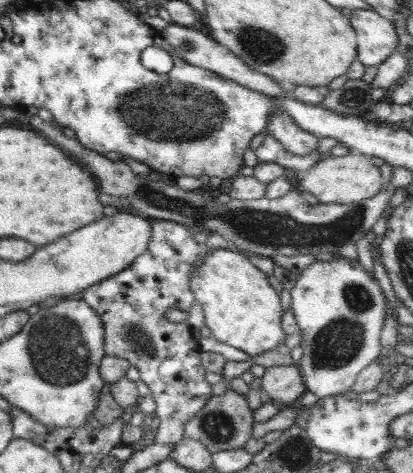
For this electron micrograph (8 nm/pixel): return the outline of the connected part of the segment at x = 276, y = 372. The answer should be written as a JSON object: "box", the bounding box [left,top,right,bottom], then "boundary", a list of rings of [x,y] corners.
{"box":[260,364,307,404],"boundary":[[[297,364],[268,367],[260,378],[265,396],[274,403],[291,404],[307,391]]]}

